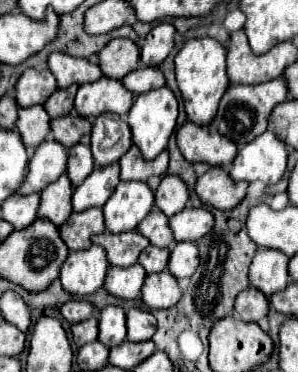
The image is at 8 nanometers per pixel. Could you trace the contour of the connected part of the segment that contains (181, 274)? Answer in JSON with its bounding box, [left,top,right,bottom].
[168,243,198,281]

